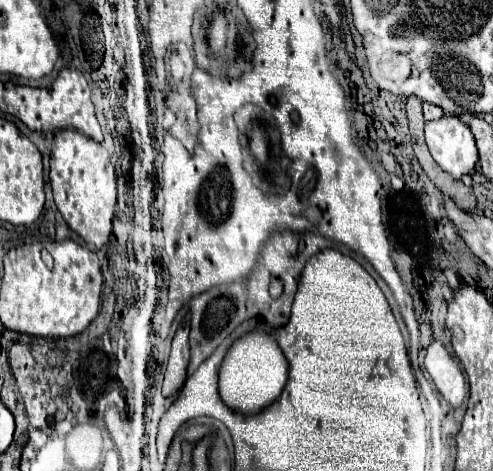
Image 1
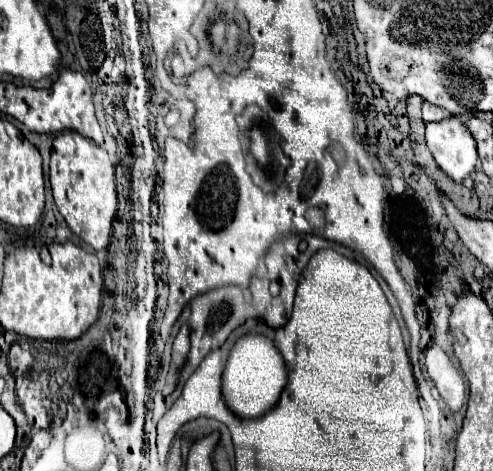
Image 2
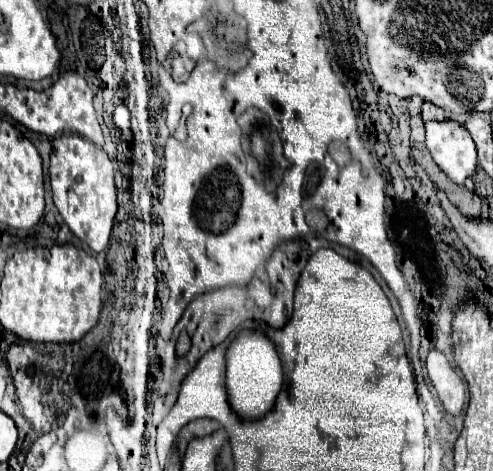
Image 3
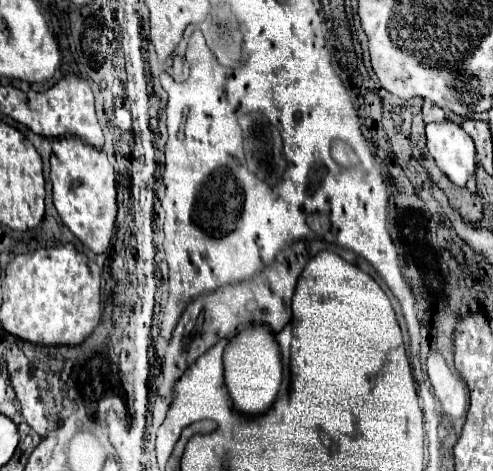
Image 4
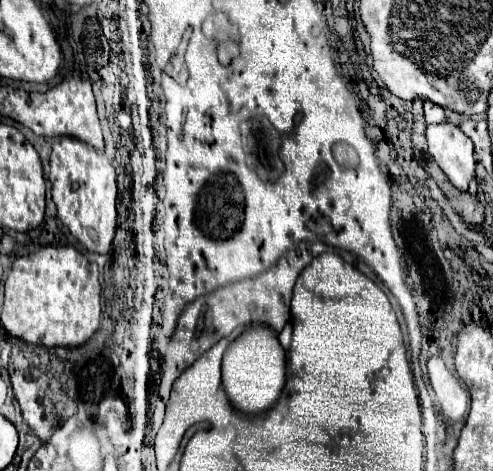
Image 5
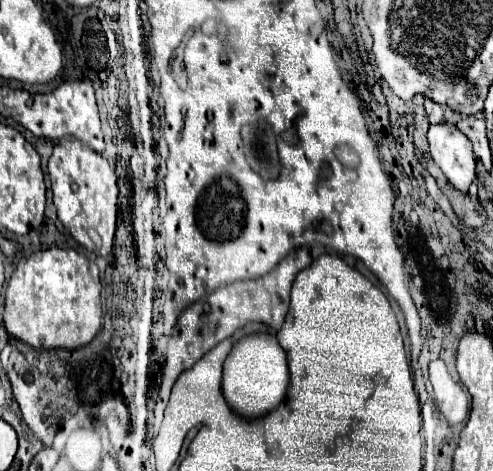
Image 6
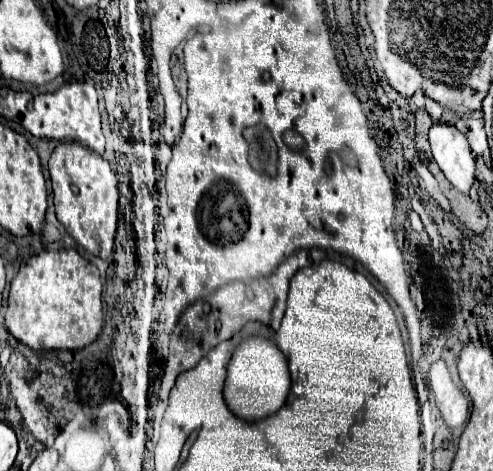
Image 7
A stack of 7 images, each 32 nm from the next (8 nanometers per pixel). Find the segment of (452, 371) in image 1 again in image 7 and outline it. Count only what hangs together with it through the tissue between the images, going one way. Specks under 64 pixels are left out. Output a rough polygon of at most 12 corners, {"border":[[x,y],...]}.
{"border":[[442,360],[430,366],[436,406],[450,428],[466,426],[468,396]]}

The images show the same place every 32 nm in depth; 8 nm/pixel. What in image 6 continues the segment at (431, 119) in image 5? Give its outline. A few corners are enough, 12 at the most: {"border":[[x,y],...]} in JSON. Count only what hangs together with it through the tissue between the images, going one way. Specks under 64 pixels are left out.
{"border":[[426,100],[426,116],[430,124],[442,122],[438,104]]}

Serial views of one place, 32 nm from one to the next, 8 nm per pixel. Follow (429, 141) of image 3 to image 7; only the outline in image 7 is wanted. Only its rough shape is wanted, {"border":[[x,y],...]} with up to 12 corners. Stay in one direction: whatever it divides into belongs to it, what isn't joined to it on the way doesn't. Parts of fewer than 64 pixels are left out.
{"border":[[450,124],[428,132],[434,162],[468,194],[476,180],[474,154]]}

